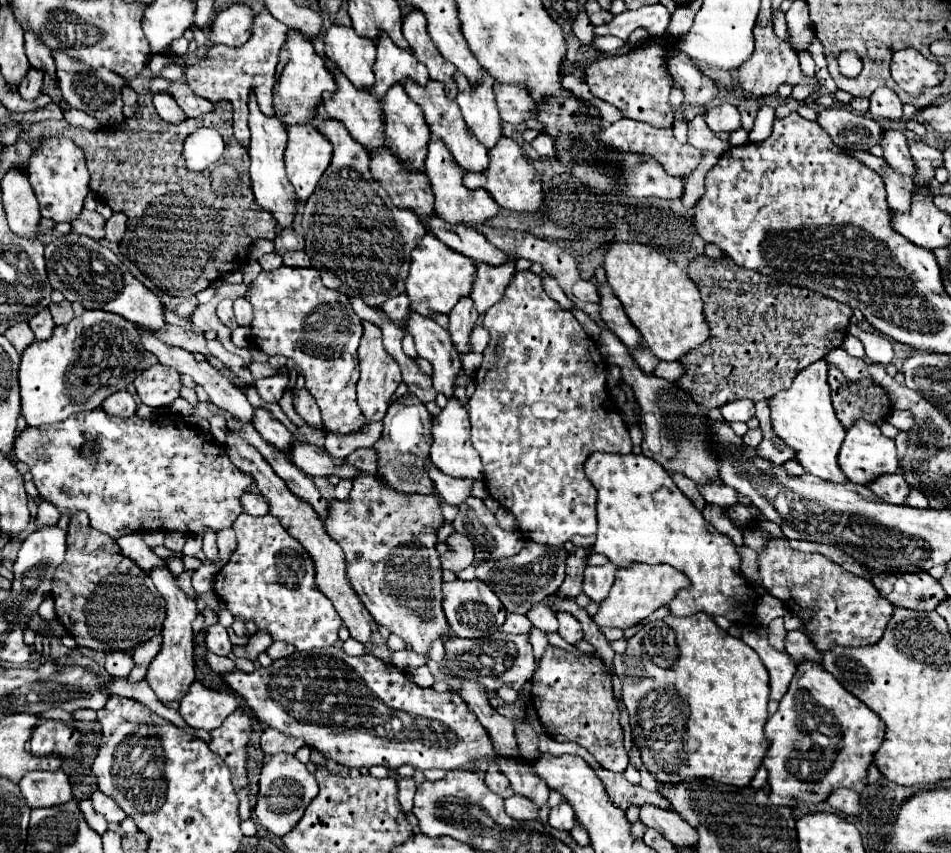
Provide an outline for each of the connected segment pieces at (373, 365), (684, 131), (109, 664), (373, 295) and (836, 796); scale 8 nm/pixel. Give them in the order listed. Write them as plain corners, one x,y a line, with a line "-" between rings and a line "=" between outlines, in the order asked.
363,321
363,327
365,327
365,331
363,331
363,337
359,343
359,351
357,351
359,365
361,365
361,379
357,383
357,401
365,415
365,423
369,423
369,421
381,421
381,417
385,415
387,403
401,383
401,371
399,371
397,361
383,347
381,329
369,321
=
678,107
673,112
675,115
675,121
673,124
674,136
678,140
678,142
682,144
686,144
688,142
687,140
687,134
688,134
687,120
683,117
683,114
682,114
683,111
681,107
=
115,651
115,653
109,653
107,655
107,661
105,661
105,671
109,675
129,675
129,671
133,669
133,659
123,653
123,651
=
325,119
321,121
319,131
331,141
333,159
323,173
321,185
317,185
303,209
301,225
305,231
305,253
309,253
313,267
321,273
325,287
337,289
351,297
361,297
367,305
377,307
387,299
395,297
397,293
405,293
411,251
423,239
427,229
423,227
417,213
413,213
413,209
397,209
397,205
393,205
389,193
385,193
381,183
375,181
369,173
369,153
365,153
365,149
361,149
361,145
357,145
357,141
349,137
349,133
345,133
341,121
=
835,789
827,797
827,803
833,809
849,813
849,815
857,815
859,813
859,795
855,791
851,791
851,789

